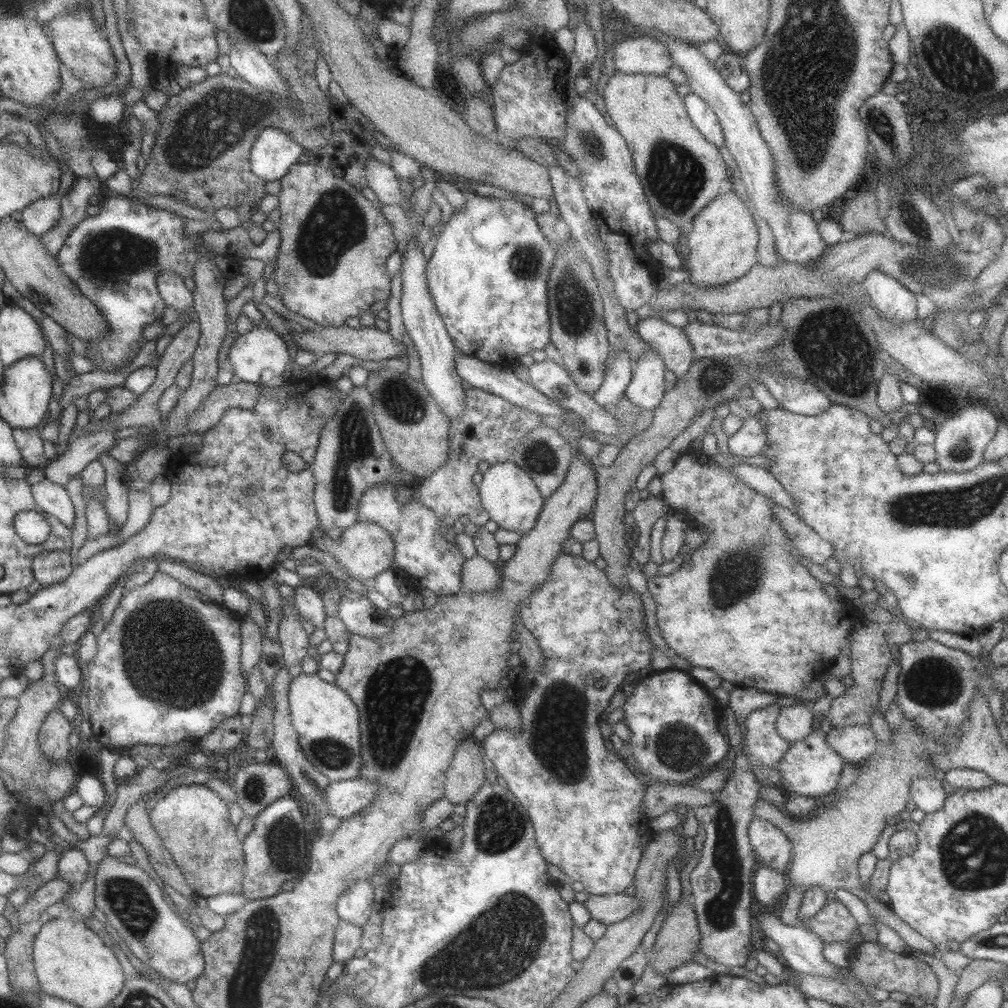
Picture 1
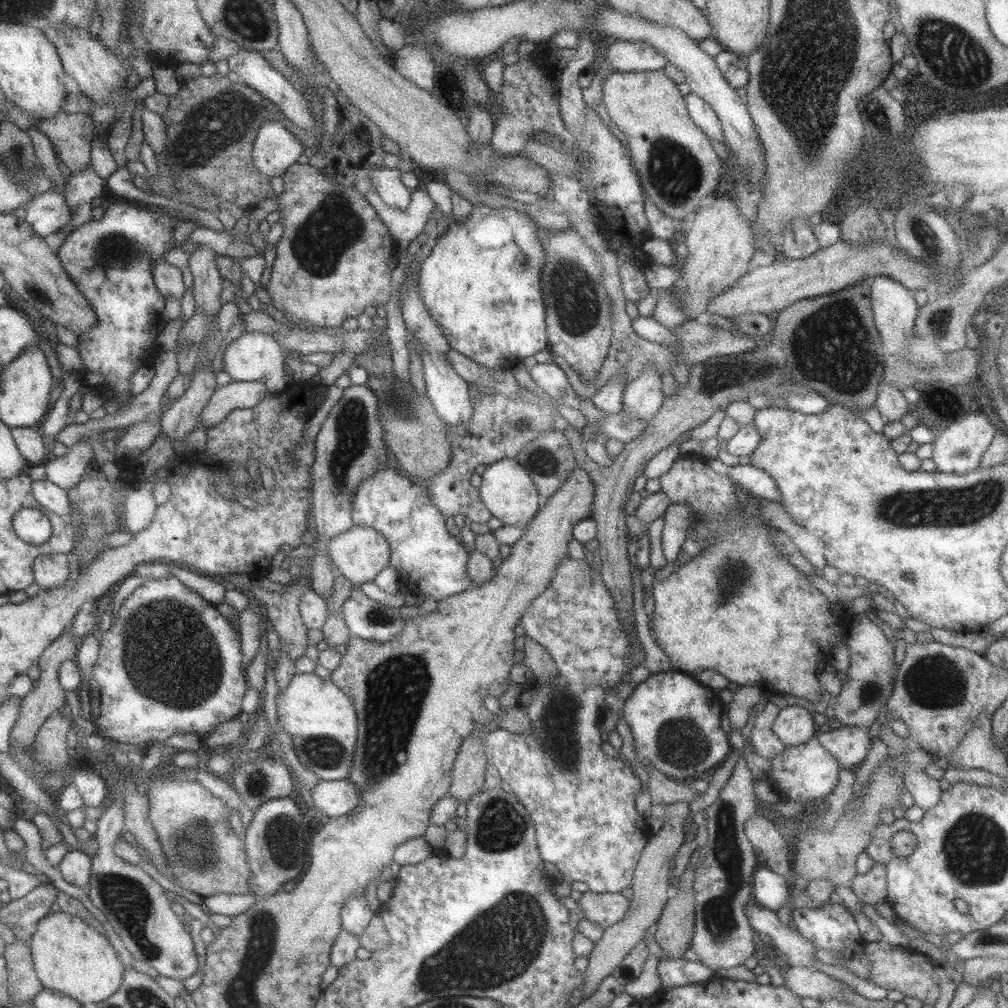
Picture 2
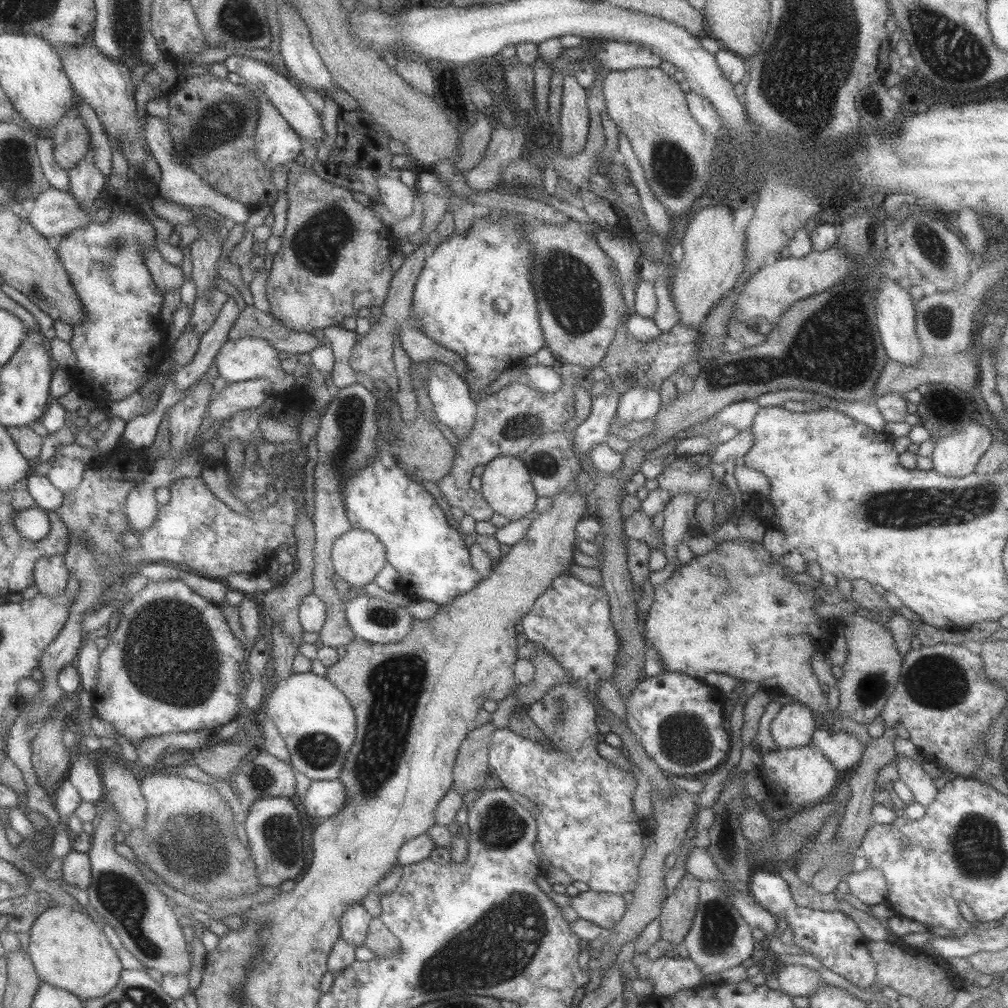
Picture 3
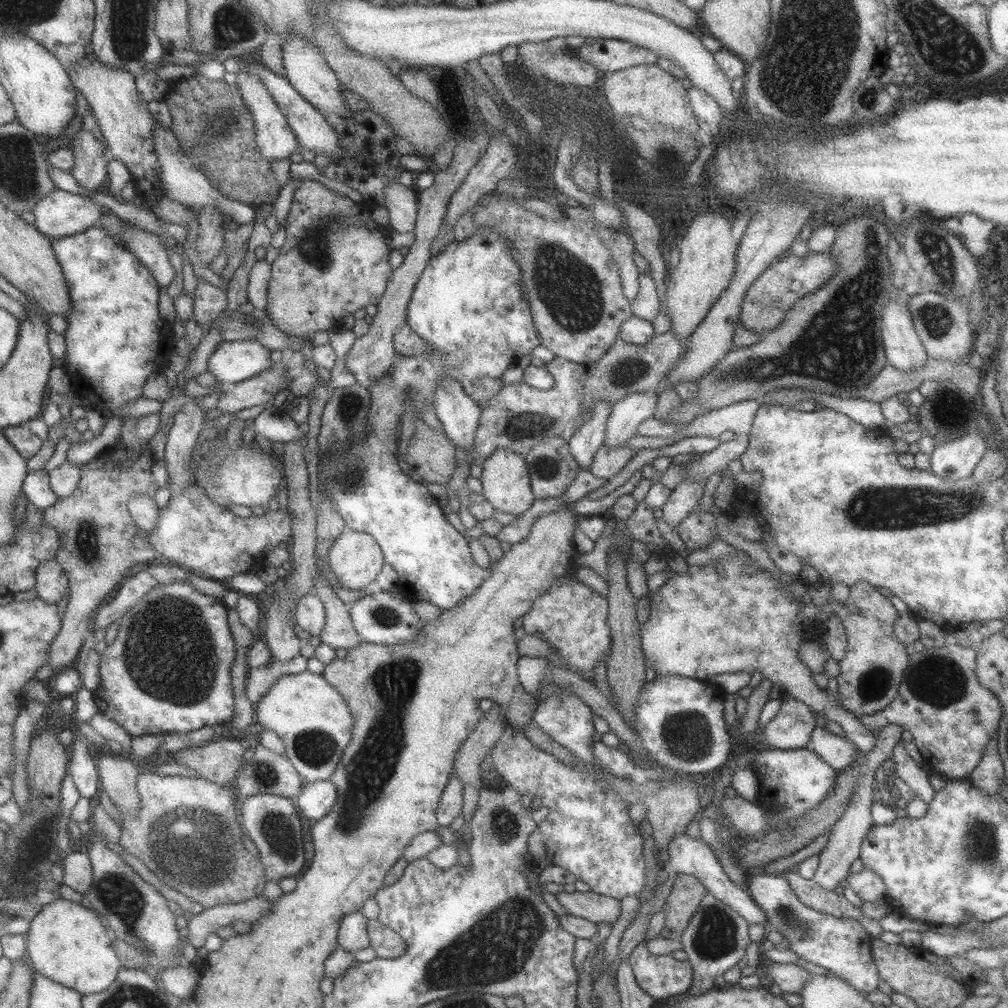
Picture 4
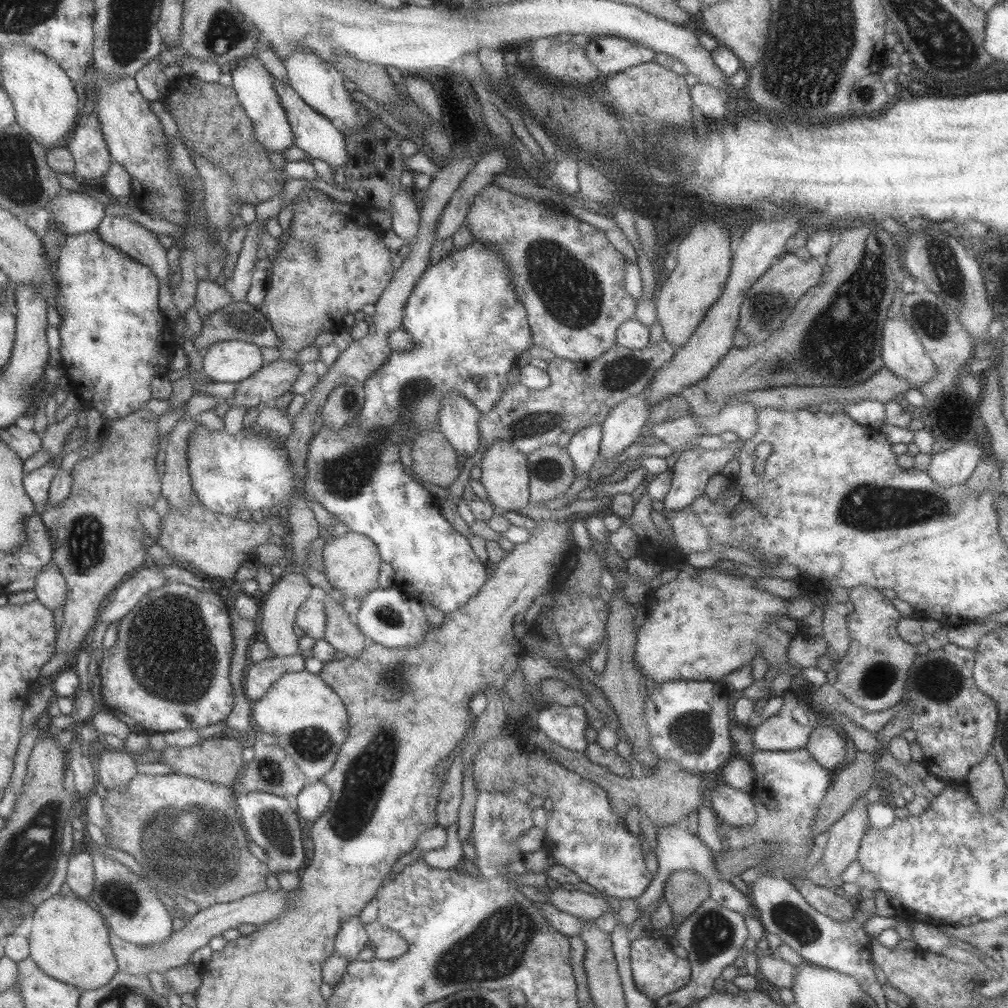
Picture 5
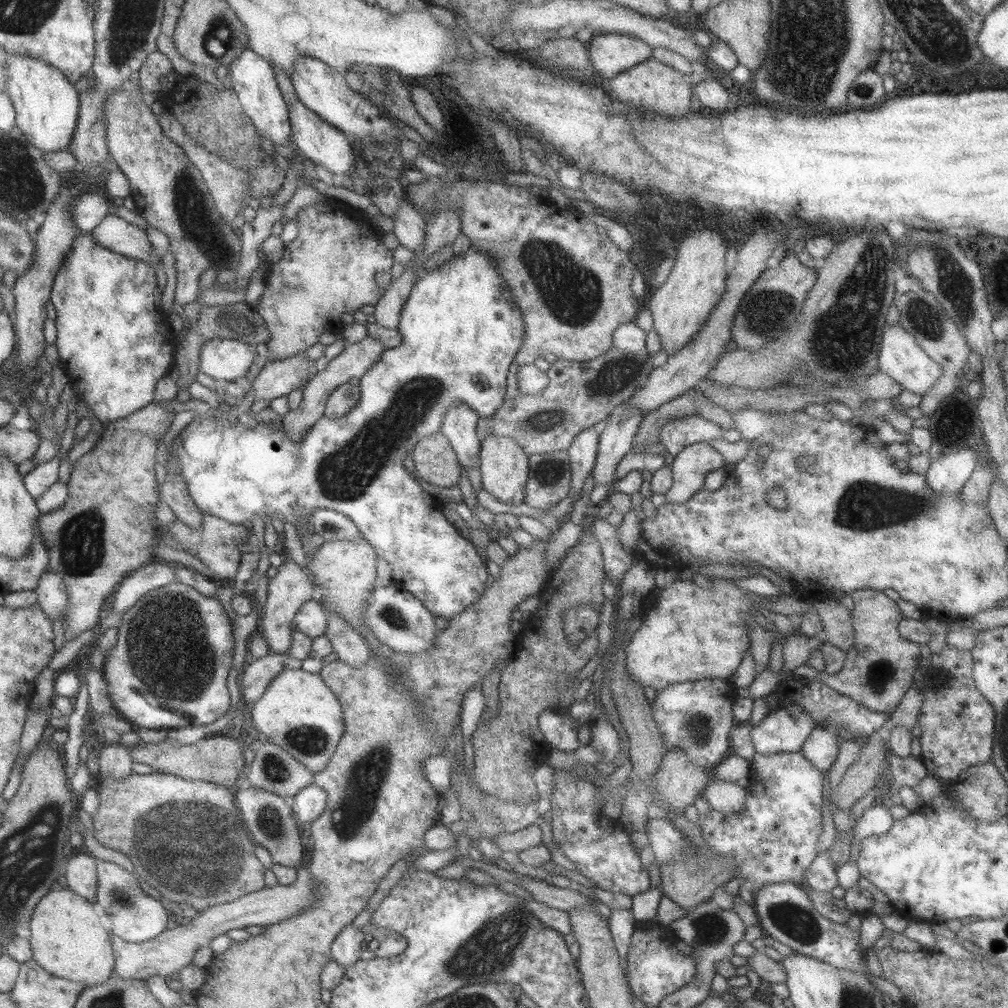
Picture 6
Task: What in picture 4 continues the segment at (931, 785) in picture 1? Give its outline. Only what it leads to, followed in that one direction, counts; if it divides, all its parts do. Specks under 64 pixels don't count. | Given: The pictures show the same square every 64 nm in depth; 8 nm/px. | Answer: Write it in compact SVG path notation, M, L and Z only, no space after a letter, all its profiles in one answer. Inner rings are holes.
M902 740L897 741L897 744L893 746L893 754L891 754L896 776L909 787L915 798L928 804L936 794L929 785L929 775L907 756L901 742Z

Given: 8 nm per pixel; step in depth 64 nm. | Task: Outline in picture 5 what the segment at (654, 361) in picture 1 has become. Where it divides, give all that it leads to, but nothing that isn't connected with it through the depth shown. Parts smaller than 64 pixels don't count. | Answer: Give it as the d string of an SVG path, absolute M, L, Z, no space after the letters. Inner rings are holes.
M645 393L628 396L607 414L601 423L602 435L598 448L600 460L611 462L640 436L651 407L645 403Z

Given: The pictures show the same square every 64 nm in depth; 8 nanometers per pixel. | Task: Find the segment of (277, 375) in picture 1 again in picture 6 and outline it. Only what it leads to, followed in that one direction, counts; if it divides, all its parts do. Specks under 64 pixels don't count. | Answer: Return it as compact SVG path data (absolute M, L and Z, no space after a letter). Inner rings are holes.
M211 338L207 342L201 344L199 352L198 370L201 378L208 380L228 380L241 382L243 376L249 370L253 358L256 356L255 352L260 349L252 350L246 343L229 340L229 338Z

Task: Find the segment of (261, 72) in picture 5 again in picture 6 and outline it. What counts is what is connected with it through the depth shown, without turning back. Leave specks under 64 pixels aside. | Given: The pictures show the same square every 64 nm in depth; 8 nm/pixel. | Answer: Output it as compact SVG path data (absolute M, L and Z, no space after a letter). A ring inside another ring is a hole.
M245 46L227 66L227 69L232 91L238 96L243 112L251 119L257 136L261 135L273 144L286 146L290 133L288 106L277 89L271 66L266 60L256 55L249 46Z

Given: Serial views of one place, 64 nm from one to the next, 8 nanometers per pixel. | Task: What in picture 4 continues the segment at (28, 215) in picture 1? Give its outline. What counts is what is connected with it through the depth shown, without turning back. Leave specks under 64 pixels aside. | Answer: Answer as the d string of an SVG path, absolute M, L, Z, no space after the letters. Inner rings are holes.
M56 188L32 208L32 213L33 226L50 239L83 232L102 215L93 199Z

